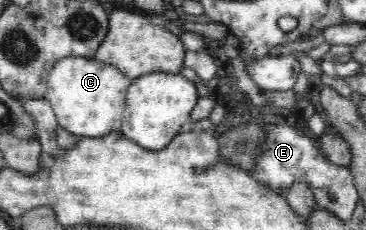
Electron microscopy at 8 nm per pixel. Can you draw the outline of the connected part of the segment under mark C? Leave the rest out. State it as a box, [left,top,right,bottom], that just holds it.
[44,56,133,138]

